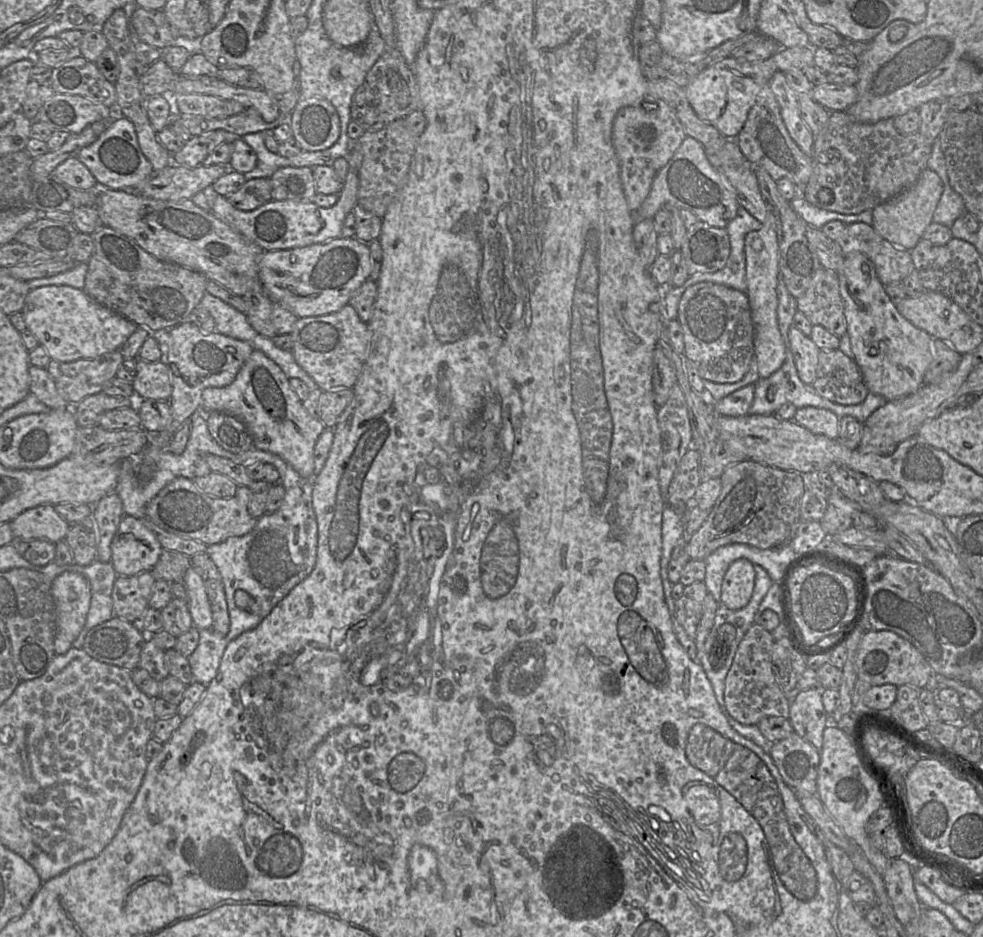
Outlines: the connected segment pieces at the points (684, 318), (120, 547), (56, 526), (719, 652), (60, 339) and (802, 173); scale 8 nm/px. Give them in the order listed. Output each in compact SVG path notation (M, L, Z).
M711 282L695 283L686 287L680 298L677 320L683 333L683 355L696 365L699 375L704 380L733 383L741 380L751 369L754 359L755 329L749 300L745 293Z
M125 514L111 543L110 563L119 576L133 576L152 571L163 550L141 519Z
M54 505L29 508L9 522L15 540L64 541L71 524L56 512Z
M755 565L755 570L755 586L752 598L749 603L737 611L728 610L727 608L719 605L717 611L715 612L713 625L709 630L709 634L705 639L703 647L699 649L697 648L696 652L696 661L704 669L709 681L712 684L716 698L722 707L725 678L732 665L737 648L749 628L756 623L755 616L759 611L760 603L773 584L771 578L763 568Z
M66 285L31 289L21 313L27 329L36 337L40 346L45 348L52 360L60 362L97 358L119 350L139 327L94 301L83 289Z
M769 83L760 90L736 141L741 152L753 166L765 170L775 181L790 181L800 186L806 186L813 174L812 159L790 136L782 119L779 103Z

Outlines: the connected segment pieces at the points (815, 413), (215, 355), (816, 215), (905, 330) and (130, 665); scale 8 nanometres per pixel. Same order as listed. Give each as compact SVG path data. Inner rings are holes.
M812 406L798 408L793 420L814 433L838 440L840 416L830 410Z
M184 322L169 329L168 346L165 357L161 361L169 369L172 394L168 403L171 408L173 422L162 431L147 431L147 444L141 451L142 464L137 466L140 482L148 482L154 475L158 456L164 451L175 430L188 418L191 421L205 413L202 409L202 392L209 387L225 387L230 385L244 362L255 348L248 342L237 340L220 333L204 334L199 327Z
M804 198L792 199L790 204L793 210L809 225L819 229L831 221L840 221L846 225L854 223L865 223L872 226L873 223L871 211L864 211L855 215L839 214L814 207Z
M845 255L840 274L840 294L844 302L852 358L859 366L870 393L895 400L915 392L925 383L924 377L933 359L936 339L904 318L885 288L874 264L865 255Z
M114 616L89 630L82 649L100 662L134 670L148 636L137 624Z

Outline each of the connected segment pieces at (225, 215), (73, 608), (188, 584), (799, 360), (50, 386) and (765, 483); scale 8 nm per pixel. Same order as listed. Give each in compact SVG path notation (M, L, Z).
M356 143L345 157L345 160L348 163L349 170L343 182L342 190L338 195L338 201L330 208L323 208L312 202L274 201L272 199L252 211L241 211L236 209L227 200L227 197L219 195L211 187L197 193L191 200L205 211L213 213L218 219L261 247L264 251L286 250L325 243L341 237L345 218L358 205L358 170L361 165L361 152Z
M65 571L52 580L51 592L57 614L54 649L60 655L73 647L73 641L85 626L91 603L91 587L83 574Z
M189 567L182 582L193 627L211 629L213 624L212 607L204 580L195 568Z
M793 326L789 330L789 342L799 378L806 384L812 384L821 349L809 336Z
M30 366L30 394L50 409L71 409L72 405L59 393L46 368Z
M746 459L727 467L719 479L721 481L721 491L713 508L711 509L710 513L708 514L707 518L705 519L701 527L694 534L690 536L686 536L687 549L688 549L689 556L691 557L692 560L704 561L715 550L729 544L737 544L737 543L747 544L759 549L769 549L769 548L780 547L782 545L788 544L788 542L793 537L796 531L797 524L801 520L801 501L806 491L805 481L801 474L797 472L781 470L775 467L771 467L765 464L761 464L761 463Z

